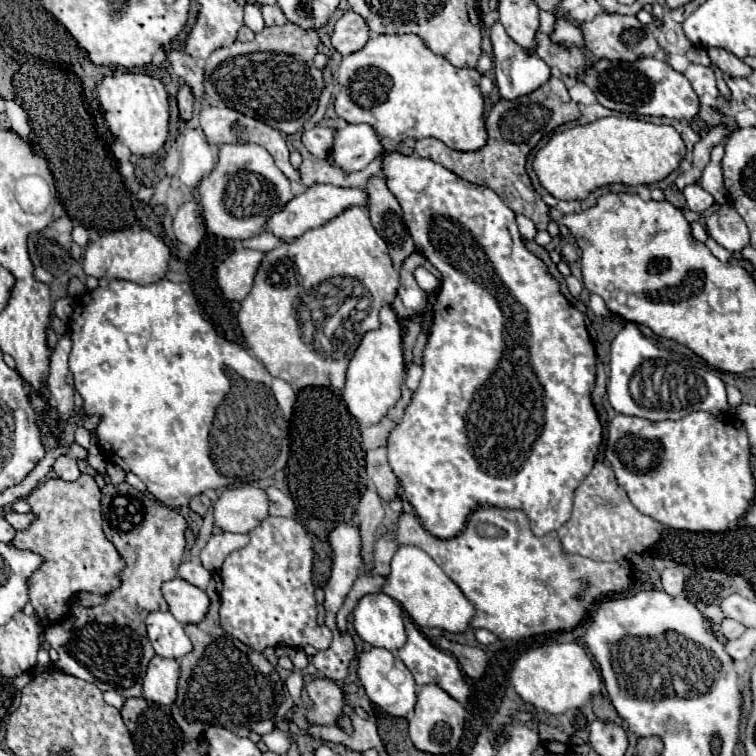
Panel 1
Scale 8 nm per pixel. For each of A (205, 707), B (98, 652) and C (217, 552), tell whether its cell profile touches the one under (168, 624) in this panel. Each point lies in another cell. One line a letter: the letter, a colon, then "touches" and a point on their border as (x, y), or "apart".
A: touches (189, 639)
B: touches (146, 628)
C: apart

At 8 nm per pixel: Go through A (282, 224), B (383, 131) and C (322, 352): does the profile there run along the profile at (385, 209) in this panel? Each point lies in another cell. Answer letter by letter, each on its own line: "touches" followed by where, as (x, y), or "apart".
A: touches (366, 197)
B: apart
C: touches (381, 237)

